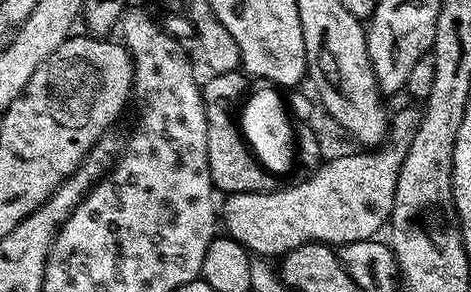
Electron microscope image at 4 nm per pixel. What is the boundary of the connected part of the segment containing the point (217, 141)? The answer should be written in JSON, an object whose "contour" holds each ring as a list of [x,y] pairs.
{"contour":[[[239,70],[224,74],[211,74],[208,77],[208,82],[204,81],[201,86],[203,107],[207,117],[207,147],[209,148],[211,185],[216,191],[223,190],[224,195],[274,190],[277,186],[276,175],[268,173],[266,167],[252,154],[251,148],[244,141],[240,123],[237,121],[237,106],[235,108],[231,103],[240,97],[239,102],[244,97],[242,77],[244,78],[244,75]]]}

